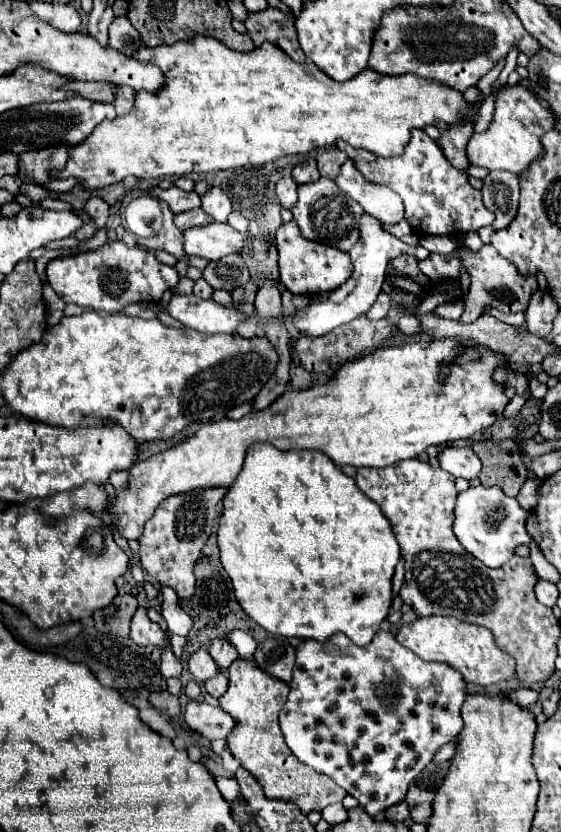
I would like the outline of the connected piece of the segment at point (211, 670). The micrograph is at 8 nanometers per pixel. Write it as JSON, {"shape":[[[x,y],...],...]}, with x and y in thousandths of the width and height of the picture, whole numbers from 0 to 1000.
{"shape":[[[353,780],[335,790],[335,806],[342,809],[349,821],[364,821],[378,814],[385,814],[385,797],[378,794],[378,790],[371,790],[367,780]]]}

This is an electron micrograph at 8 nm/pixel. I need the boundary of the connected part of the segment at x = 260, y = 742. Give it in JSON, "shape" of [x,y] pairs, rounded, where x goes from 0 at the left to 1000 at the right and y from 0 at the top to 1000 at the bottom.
{"shape":[[[421,792],[406,802],[406,831],[392,838],[392,850],[403,852],[421,867],[414,881],[403,886],[406,900],[428,915],[435,924],[442,924],[481,960],[506,960],[528,965],[542,980],[553,975],[574,975],[588,965],[610,965],[617,951],[595,941],[588,934],[560,927],[556,922],[535,917],[520,903],[513,900],[499,871],[496,857],[506,847],[506,838],[513,838],[513,821],[478,811],[453,794]]]}

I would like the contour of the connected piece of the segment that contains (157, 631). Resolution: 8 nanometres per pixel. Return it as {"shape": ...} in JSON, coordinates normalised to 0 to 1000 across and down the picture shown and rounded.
{"shape":[[[246,730],[242,737],[235,739],[232,766],[246,775],[278,775],[278,778],[296,778],[299,775],[296,761],[289,758],[289,754],[282,749],[267,746],[257,730]]]}

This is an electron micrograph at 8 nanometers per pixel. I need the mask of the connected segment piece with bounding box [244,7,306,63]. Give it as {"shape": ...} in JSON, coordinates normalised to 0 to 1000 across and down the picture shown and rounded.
{"shape":[[[478,8],[460,16],[442,16],[442,23],[435,25],[442,42],[453,49],[453,56],[463,56],[467,52],[485,52],[506,64],[524,71],[528,76],[542,76],[545,66],[531,54],[524,20],[513,16],[503,16],[492,8]]]}

